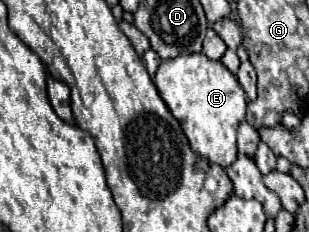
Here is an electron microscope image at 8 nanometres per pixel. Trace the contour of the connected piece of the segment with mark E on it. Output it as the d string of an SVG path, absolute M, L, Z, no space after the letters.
M181 54L177 58L161 62L157 74L155 74L155 86L163 98L163 102L169 106L171 114L179 120L191 148L205 160L219 164L221 168L231 166L237 160L237 128L245 120L247 100L241 84L237 82L237 76L231 74L221 62L209 60L205 54Z

